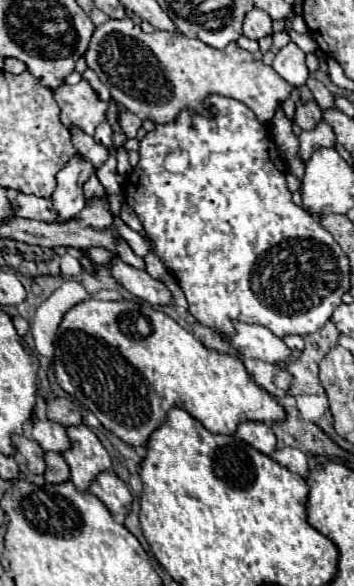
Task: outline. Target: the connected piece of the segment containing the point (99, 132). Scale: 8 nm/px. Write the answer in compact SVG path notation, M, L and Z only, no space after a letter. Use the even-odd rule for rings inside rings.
M102 121L98 127L96 127L96 133L94 133L94 141L96 143L100 143L100 145L104 145L108 151L110 149L114 149L114 141L112 141L112 127L106 123L106 121Z

